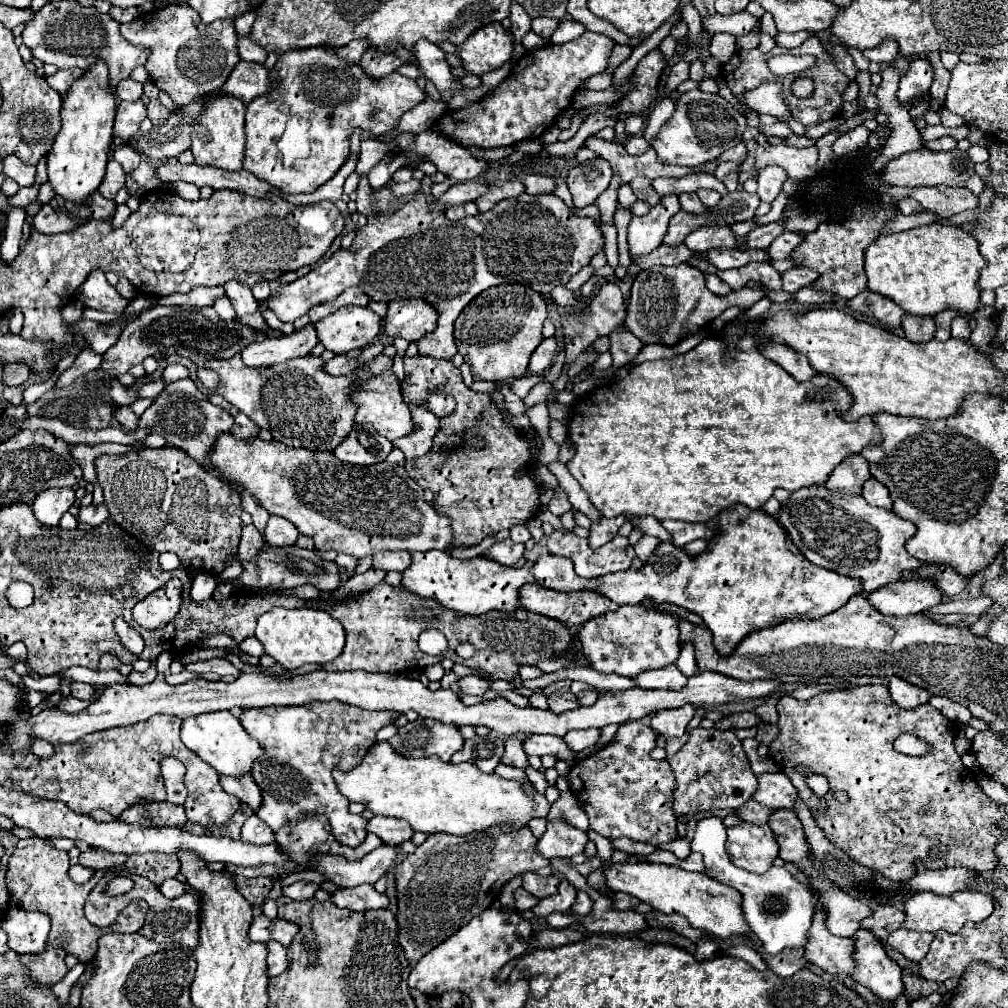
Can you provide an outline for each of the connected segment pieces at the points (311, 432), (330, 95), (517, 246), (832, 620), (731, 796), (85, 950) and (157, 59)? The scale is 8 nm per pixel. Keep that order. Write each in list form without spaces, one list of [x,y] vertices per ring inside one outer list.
[[[240,354],[230,360],[210,362],[210,368],[222,376],[218,394],[254,420],[254,424],[270,430],[274,440],[292,448],[334,450],[354,426],[356,406],[348,400],[348,394],[356,380],[354,374],[328,376],[322,366],[324,360],[318,356],[304,356],[268,368],[248,368],[242,364]]]
[[[320,46],[320,48],[306,48],[306,50],[288,50],[286,54],[282,54],[280,56],[280,60],[276,62],[276,66],[272,68],[272,72],[270,72],[276,80],[278,80],[278,86],[276,88],[272,88],[266,96],[258,96],[258,98],[254,98],[250,104],[248,104],[248,108],[246,108],[246,156],[244,156],[244,170],[248,170],[248,172],[252,172],[256,178],[260,178],[260,180],[266,180],[266,182],[270,182],[272,186],[276,186],[276,188],[280,188],[284,194],[302,194],[302,192],[314,192],[318,186],[322,186],[326,180],[330,180],[336,172],[338,172],[338,168],[344,164],[344,160],[348,158],[348,154],[350,154],[350,134],[352,134],[352,130],[356,128],[356,126],[360,126],[362,130],[372,130],[374,126],[376,126],[376,136],[380,136],[380,134],[384,134],[386,130],[390,130],[392,126],[396,126],[398,124],[398,120],[400,120],[400,116],[406,112],[406,110],[410,110],[410,108],[414,108],[418,102],[422,102],[424,100],[424,92],[416,86],[416,82],[414,80],[410,80],[410,78],[406,78],[406,76],[400,76],[398,72],[392,72],[390,76],[384,76],[384,78],[380,78],[380,80],[372,80],[372,78],[368,78],[364,72],[362,72],[362,68],[358,66],[358,64],[346,64],[346,60],[340,60],[336,54],[334,54],[334,50],[332,48],[326,48],[326,46]]]
[[[362,140],[360,144],[360,158],[356,164],[356,172],[360,176],[358,188],[356,188],[357,210],[364,213],[366,205],[370,205],[368,224],[364,228],[358,228],[356,242],[350,250],[338,248],[324,264],[314,266],[304,278],[298,278],[292,284],[286,284],[280,292],[270,296],[270,310],[276,312],[276,316],[282,322],[294,322],[300,316],[308,314],[312,306],[336,300],[346,288],[358,286],[366,290],[366,296],[374,302],[388,302],[388,300],[408,300],[408,298],[422,298],[426,300],[436,312],[438,322],[436,330],[424,336],[424,350],[418,350],[424,356],[432,358],[452,358],[458,348],[454,340],[454,320],[458,318],[458,312],[466,308],[466,304],[484,292],[490,286],[496,284],[526,284],[534,288],[540,294],[550,294],[556,286],[564,286],[572,274],[576,274],[582,266],[586,266],[592,256],[602,248],[604,238],[602,232],[596,228],[594,220],[576,216],[564,200],[560,200],[556,194],[522,194],[510,200],[498,202],[492,210],[478,216],[464,216],[462,220],[446,220],[442,204],[432,194],[416,194],[412,196],[404,206],[398,210],[392,210],[392,200],[398,200],[402,196],[396,196],[390,186],[382,186],[374,191],[368,181],[367,173],[390,152],[389,145],[380,140]]]
[[[856,594],[838,608],[816,620],[786,620],[770,628],[748,634],[730,656],[716,652],[712,632],[706,626],[690,624],[678,618],[680,644],[692,642],[698,670],[714,670],[736,680],[772,678],[782,684],[808,684],[818,676],[902,676],[930,694],[950,698],[950,656],[974,648],[974,652],[998,652],[998,644],[986,636],[974,636],[968,628],[952,628],[934,622],[924,614],[904,618],[884,616],[870,608],[864,594]]]
[[[694,728],[692,736],[688,738],[688,742],[668,760],[672,770],[674,770],[674,778],[676,778],[676,788],[672,792],[672,804],[674,804],[674,812],[676,814],[700,814],[700,812],[710,812],[710,810],[718,810],[718,808],[740,808],[742,804],[746,804],[748,800],[754,798],[754,792],[758,788],[758,778],[754,776],[750,762],[742,750],[740,740],[734,736],[734,732],[724,732],[724,730],[716,730],[716,728]]]
[[[30,836],[26,840],[20,840],[14,854],[8,862],[6,872],[6,886],[10,890],[10,896],[22,910],[38,910],[50,916],[52,930],[48,936],[48,944],[62,946],[66,952],[76,954],[78,960],[92,960],[96,952],[96,940],[104,934],[98,926],[90,924],[84,916],[84,902],[92,888],[98,882],[98,876],[92,878],[88,884],[74,884],[68,876],[70,858],[67,852],[54,848],[48,840],[42,840],[38,836]]]
[[[166,6],[164,10],[140,14],[136,20],[122,24],[120,32],[128,42],[150,48],[150,56],[144,64],[148,76],[178,106],[188,104],[200,94],[222,88],[232,68],[240,62],[232,20],[202,24],[198,12],[190,6]]]

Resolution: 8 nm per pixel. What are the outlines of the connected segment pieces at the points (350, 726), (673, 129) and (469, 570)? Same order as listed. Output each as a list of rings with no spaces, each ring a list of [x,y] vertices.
[[[338,700],[332,702],[314,702],[314,704],[304,704],[304,706],[274,706],[274,708],[248,708],[242,714],[242,726],[262,744],[266,754],[258,764],[254,764],[252,778],[254,782],[262,788],[262,808],[256,812],[260,820],[264,820],[274,832],[278,832],[286,822],[298,820],[308,814],[322,814],[330,820],[332,834],[342,846],[360,846],[366,838],[366,820],[362,816],[348,814],[348,798],[340,794],[340,790],[332,776],[332,768],[340,766],[342,770],[354,768],[364,752],[376,742],[376,732],[392,722],[400,712],[370,712],[362,710],[358,706],[348,706]]]
[[[696,88],[678,98],[674,114],[662,126],[660,134],[654,138],[652,148],[656,150],[658,160],[666,164],[694,168],[734,148],[742,140],[744,130],[746,130],[746,118],[744,114],[738,112],[734,104],[730,104],[718,94],[706,94]]]
[[[442,550],[414,552],[410,568],[402,572],[402,588],[422,598],[434,598],[442,606],[456,610],[460,614],[476,616],[492,608],[510,612],[510,610],[520,608],[518,604],[520,586],[526,582],[534,582],[534,576],[530,573],[533,565],[533,562],[527,561],[522,568],[508,568],[480,556],[472,560],[460,560]]]

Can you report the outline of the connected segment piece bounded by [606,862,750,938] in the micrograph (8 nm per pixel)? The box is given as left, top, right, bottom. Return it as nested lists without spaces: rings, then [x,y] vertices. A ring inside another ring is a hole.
[[[652,862],[610,864],[610,868],[606,870],[606,884],[614,892],[626,892],[630,896],[636,896],[638,900],[650,904],[662,914],[680,914],[690,922],[692,928],[706,930],[718,938],[746,938],[750,934],[750,926],[746,924],[742,912],[740,892],[724,886],[714,878],[708,878],[704,872],[686,872],[676,866]]]

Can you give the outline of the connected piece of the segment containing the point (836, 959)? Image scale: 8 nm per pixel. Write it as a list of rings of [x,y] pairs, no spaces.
[[[816,900],[816,914],[810,928],[810,940],[804,948],[804,958],[820,966],[830,976],[844,974],[852,978],[852,968],[854,968],[852,954],[854,954],[854,942],[850,938],[838,938],[826,930],[822,904]]]

